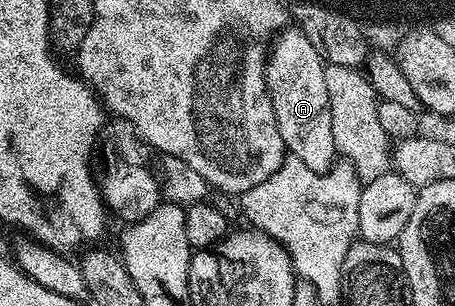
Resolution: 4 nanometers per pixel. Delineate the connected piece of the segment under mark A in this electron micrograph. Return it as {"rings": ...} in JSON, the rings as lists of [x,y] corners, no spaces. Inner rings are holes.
{"rings":[[[289,25],[274,36],[271,56],[266,62],[265,82],[275,109],[279,135],[286,150],[305,163],[311,171],[328,173],[335,163],[329,93],[325,83],[326,62],[301,29]]]}

